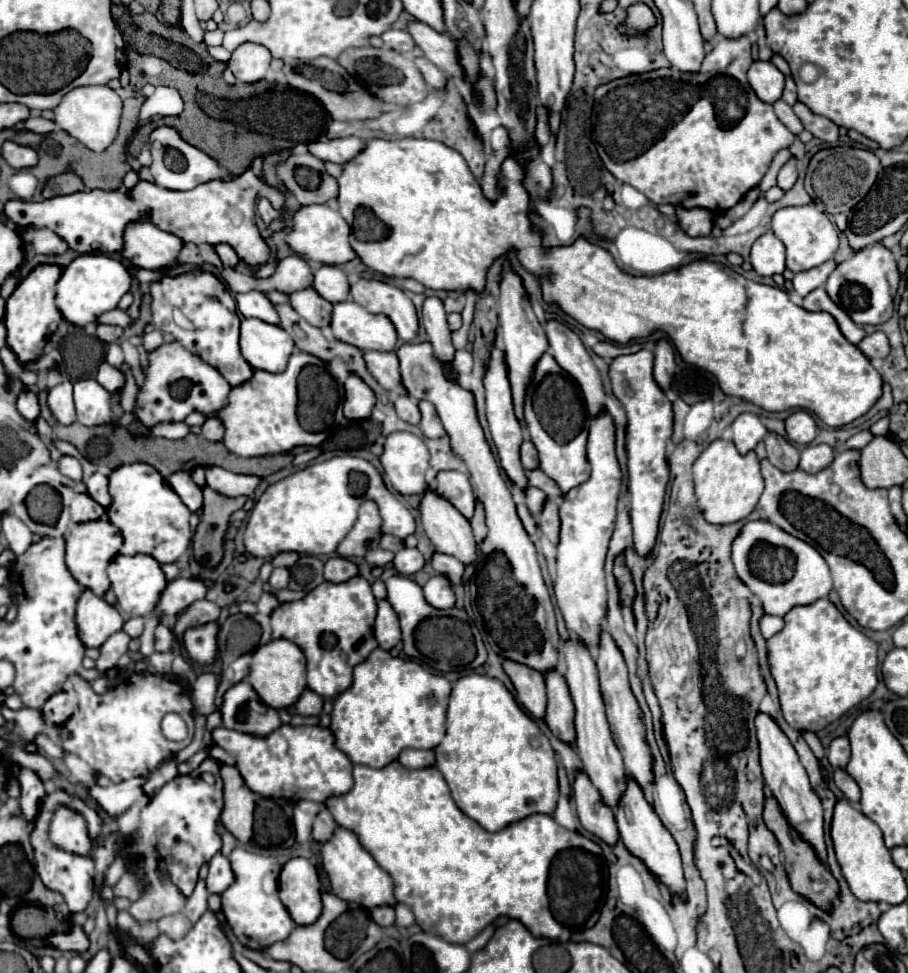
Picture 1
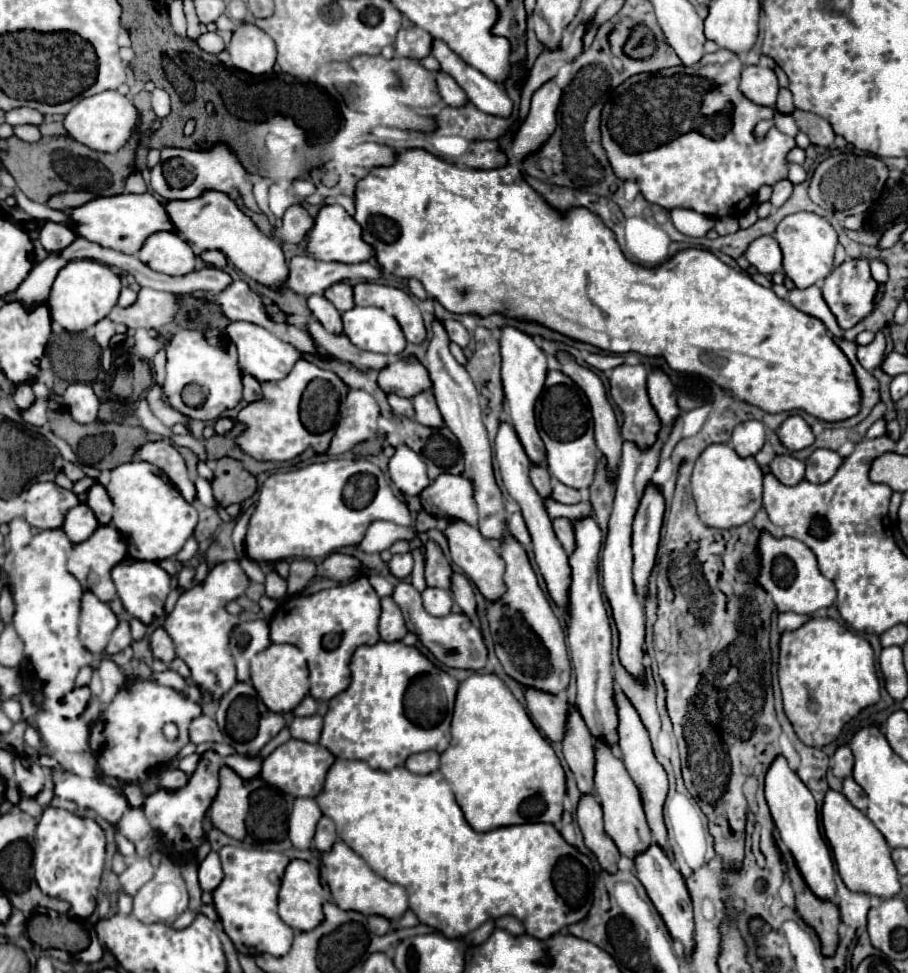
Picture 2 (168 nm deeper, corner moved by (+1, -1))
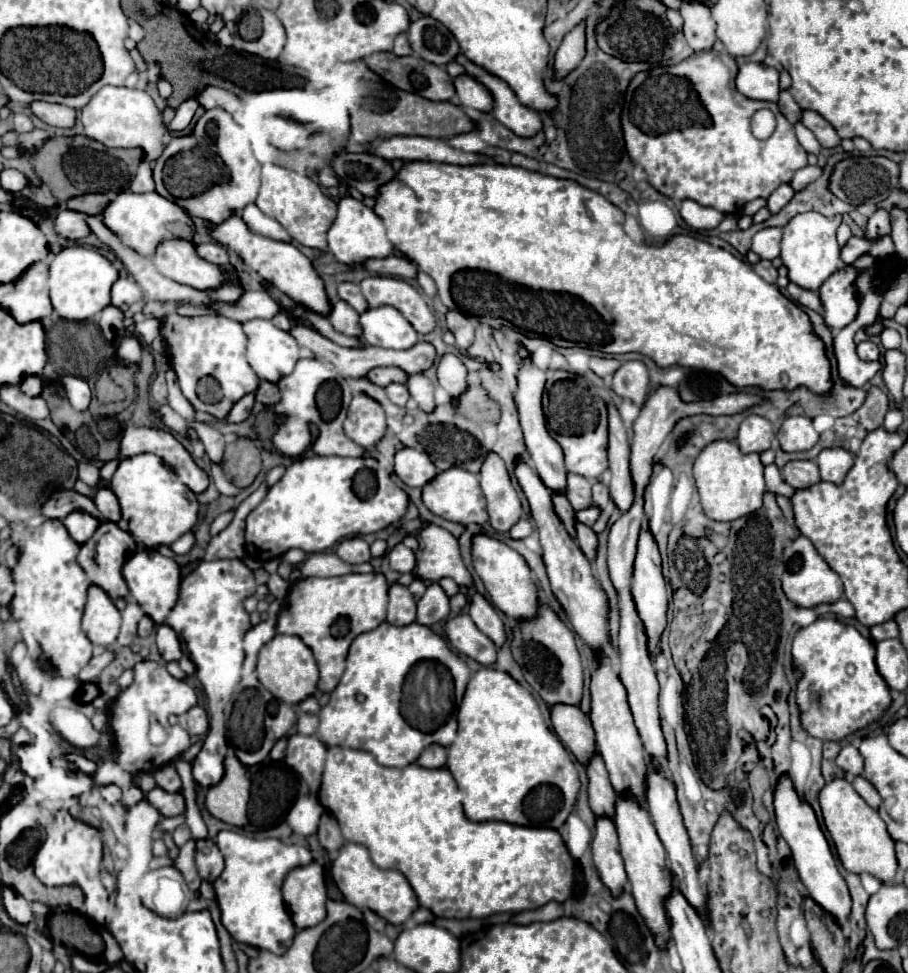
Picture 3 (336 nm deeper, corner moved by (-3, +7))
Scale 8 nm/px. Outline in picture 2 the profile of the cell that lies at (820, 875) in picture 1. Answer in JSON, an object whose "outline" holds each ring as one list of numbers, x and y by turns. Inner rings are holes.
{"outline":[[787,852,783,854,783,862,787,866,787,876,795,892,795,904,797,904,797,914,817,930,821,938,821,950,825,956,833,956,837,948,837,926,839,926,839,908,831,900,817,898,809,886,805,884,803,876,799,874,799,868,793,860,793,856]]}

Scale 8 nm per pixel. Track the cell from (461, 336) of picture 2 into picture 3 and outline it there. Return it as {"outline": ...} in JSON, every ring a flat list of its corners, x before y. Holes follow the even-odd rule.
{"outline":[[447,312,447,328,455,336,455,346,459,350,465,350,473,344,473,324,467,316,461,316,461,312]]}

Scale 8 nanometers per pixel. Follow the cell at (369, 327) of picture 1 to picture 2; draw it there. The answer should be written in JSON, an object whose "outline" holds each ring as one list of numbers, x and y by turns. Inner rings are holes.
{"outline":[[355,306,343,312,341,318,343,334,361,350,397,356,407,346,401,328,397,328,397,320,387,312,381,312,381,308]]}

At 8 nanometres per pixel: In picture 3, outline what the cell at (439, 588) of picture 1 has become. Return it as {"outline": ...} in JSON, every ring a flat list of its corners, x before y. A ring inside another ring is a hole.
{"outline":[[431,584,427,592,417,602,416,622,423,626,433,626,449,616,449,596,439,584]]}

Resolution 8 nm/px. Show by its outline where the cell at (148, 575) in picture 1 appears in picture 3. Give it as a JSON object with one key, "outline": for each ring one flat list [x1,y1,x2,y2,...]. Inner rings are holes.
{"outline":[[147,548,143,552,133,554,127,564,123,566,123,578,135,596,135,600,141,604,143,612,151,616,155,624,163,624,169,610,177,604,179,598,179,584,181,584,181,568,173,558,167,558,159,554,155,548]]}

